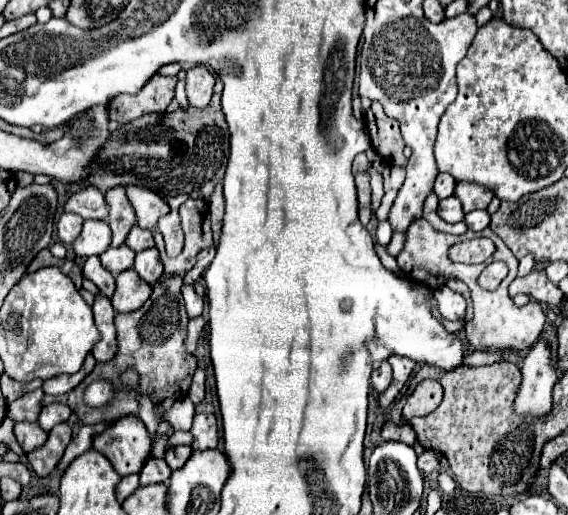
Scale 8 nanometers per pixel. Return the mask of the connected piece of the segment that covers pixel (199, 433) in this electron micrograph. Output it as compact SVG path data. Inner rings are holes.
M196 414L194 424L190 428L190 434L194 436L194 442L192 442L194 450L216 448L216 444L218 444L216 416L214 414Z

